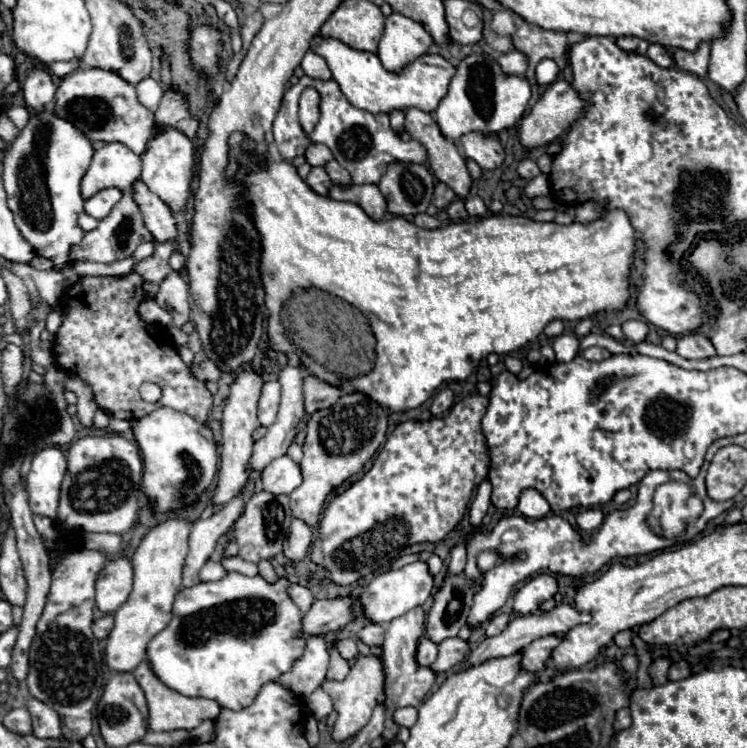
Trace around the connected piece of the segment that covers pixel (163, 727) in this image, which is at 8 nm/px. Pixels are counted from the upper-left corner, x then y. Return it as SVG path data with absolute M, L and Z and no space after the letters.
M143 661L135 671L133 671L135 679L139 681L141 689L145 691L147 697L147 705L149 705L149 727L153 731L173 731L173 729L193 729L197 727L201 721L205 719L215 719L219 715L219 703L205 699L205 697L185 697L179 695L175 689L167 687L163 681L159 681L159 677L153 673L149 661Z

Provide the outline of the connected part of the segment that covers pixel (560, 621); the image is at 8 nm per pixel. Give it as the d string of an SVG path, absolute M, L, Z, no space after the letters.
M561 603L557 605L555 609L547 611L547 613L533 613L533 615L521 615L521 617L515 617L503 633L495 635L495 637L487 637L471 655L469 659L461 665L461 667L469 667L469 665L477 665L477 663L483 663L487 659L495 659L495 657L505 657L505 655L511 655L523 647L527 647L527 643L535 641L535 639L541 639L541 637L547 637L547 635L565 635L571 627L577 627L577 625L583 625L583 623L589 623L591 621L591 613L585 613L585 611L579 611L575 605L569 605L569 603Z

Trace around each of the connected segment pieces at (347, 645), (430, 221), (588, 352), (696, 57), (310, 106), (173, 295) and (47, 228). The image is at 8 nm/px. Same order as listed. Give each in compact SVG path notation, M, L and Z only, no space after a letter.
M341 639L341 641L337 643L337 651L339 651L347 661L353 659L353 657L357 657L357 645L355 645L353 639Z
M427 213L415 215L415 217L413 217L413 223L415 223L417 227L423 227L423 229L437 229L437 227L441 225L435 217L431 217L431 215L427 215Z
M589 347L589 349L585 349L581 355L583 355L585 359L589 359L589 361L603 361L603 359L607 359L611 353L609 353L607 349L601 349L601 347Z
M701 43L699 45L699 51L675 49L673 51L673 59L675 59L675 65L679 69L703 77L707 73L707 63L709 63L709 45L707 43Z
M313 87L303 91L299 101L298 111L299 123L305 133L311 133L315 123L319 121L319 95Z
M171 271L163 279L163 283L155 295L155 301L173 313L173 321L177 325L183 325L189 321L189 317L191 317L189 287L187 287L187 281L181 271Z
M47 107L43 111L29 115L27 125L19 129L19 135L15 137L13 143L9 143L9 149L3 157L3 183L9 199L7 203L15 215L15 223L21 235L31 243L35 253L53 259L57 269L63 269L67 265L69 249L77 245L85 235L85 231L77 225L77 215L83 211L79 181L89 169L93 153L95 149L91 139L87 139L83 131L75 131L75 125L67 123L67 119L59 119L53 107Z

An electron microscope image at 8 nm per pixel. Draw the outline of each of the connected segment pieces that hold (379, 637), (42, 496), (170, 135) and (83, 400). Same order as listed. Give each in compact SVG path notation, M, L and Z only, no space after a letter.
M367 623L357 635L359 635L359 639L361 639L365 645L373 647L373 645L381 645L381 643L383 643L383 633L385 633L385 627L383 627L383 625Z
M45 447L43 451L35 453L31 471L27 475L29 505L35 515L45 515L51 519L57 517L59 487L65 471L67 471L67 459L61 449Z
M167 127L163 135L151 135L151 139L147 141L145 153L141 155L141 161L143 161L141 179L147 183L147 187L155 195L159 195L173 211L183 209L187 205L189 179L191 179L191 169L195 163L195 151L189 137L177 127Z
M69 375L65 379L65 389L73 391L77 395L77 417L79 417L81 425L93 429L93 417L95 417L95 411L99 407L93 401L91 387L83 379L77 379L77 375Z

